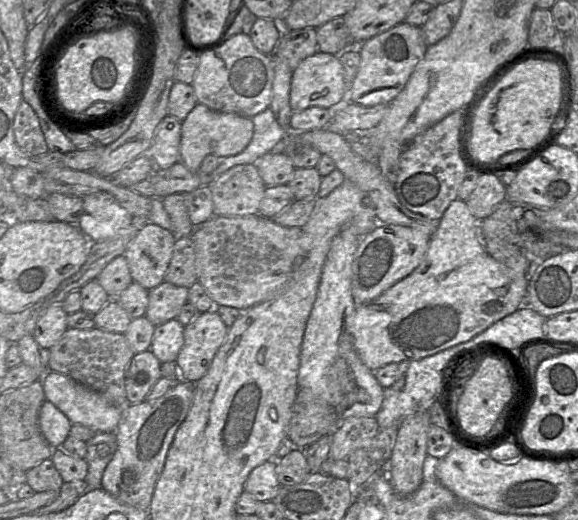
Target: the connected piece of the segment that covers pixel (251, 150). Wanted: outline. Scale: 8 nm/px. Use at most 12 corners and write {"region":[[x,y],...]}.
{"region":[[270,108],[251,119],[250,143],[240,153],[221,158],[220,176],[236,165],[255,164],[277,150],[287,131]]}

